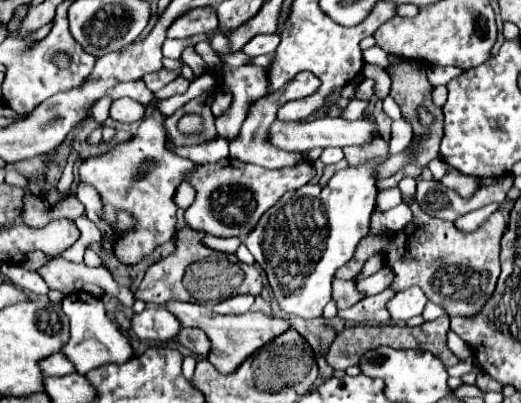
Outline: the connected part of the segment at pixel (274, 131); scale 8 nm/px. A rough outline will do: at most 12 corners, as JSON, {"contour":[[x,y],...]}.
{"contour":[[359,118],[275,120],[269,144],[305,154],[311,148],[361,146],[375,124]]}

